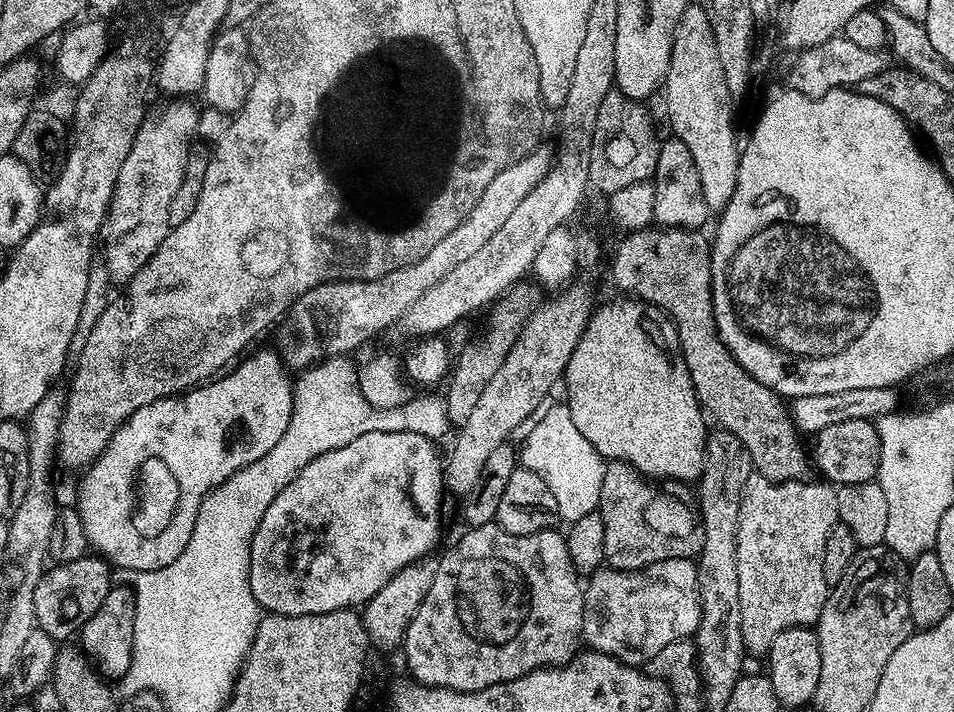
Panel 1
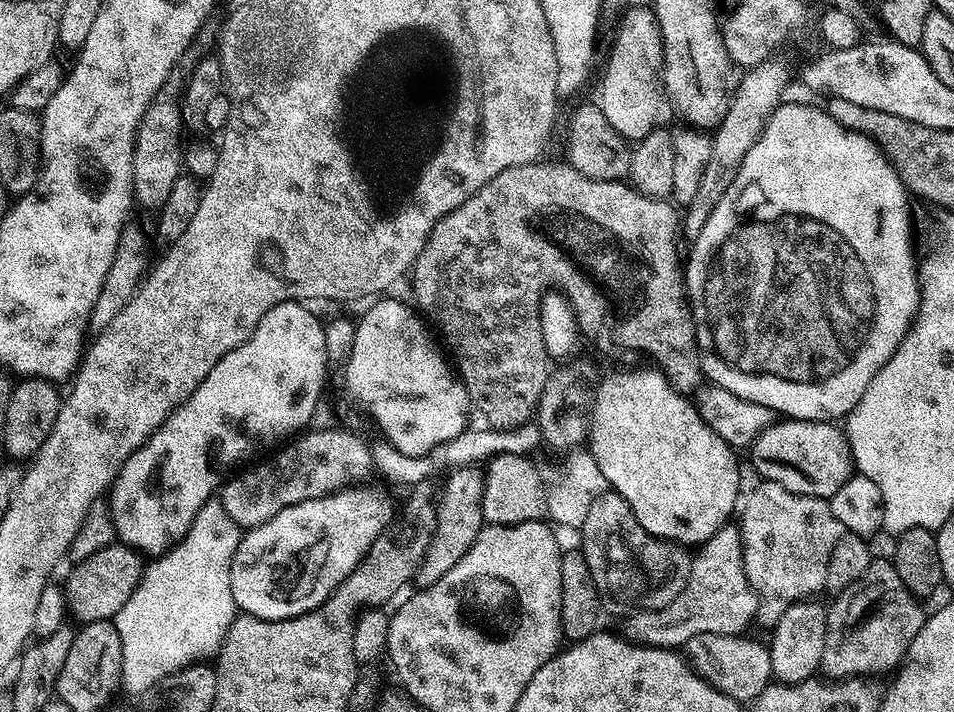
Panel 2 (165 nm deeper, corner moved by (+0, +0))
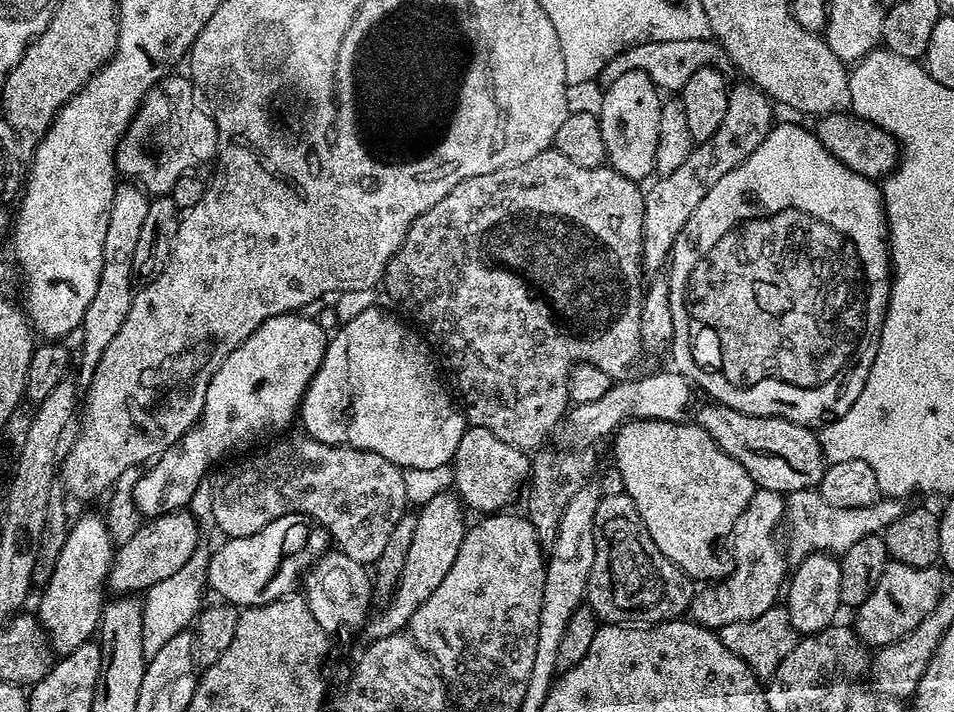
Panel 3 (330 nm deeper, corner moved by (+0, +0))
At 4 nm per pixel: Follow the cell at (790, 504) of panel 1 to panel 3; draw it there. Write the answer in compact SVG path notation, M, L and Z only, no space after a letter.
M811 488L801 492L789 492L786 496L786 556L789 561L799 562L813 552L842 554L862 538L879 536L906 511L905 501L900 498L880 498L870 506L839 508L830 506L819 491Z

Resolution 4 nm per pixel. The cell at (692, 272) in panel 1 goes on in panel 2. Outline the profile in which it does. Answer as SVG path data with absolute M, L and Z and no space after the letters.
M533 162L510 166L499 172L494 178L490 178L490 182L486 182L480 187L480 191L475 192L470 198L466 198L466 202L462 202L462 206L458 206L453 212L446 214L433 226L429 240L418 254L416 263L411 267L410 279L412 278L412 296L416 299L415 307L431 321L439 339L446 345L447 351L454 361L455 371L464 384L465 390L468 391L471 407L484 415L485 422L483 423L489 429L498 431L510 430L533 417L550 371L550 364L548 364L550 357L542 342L540 297L544 295L549 286L553 286L563 293L568 288L580 288L580 276L596 276L596 288L608 288L608 296L616 296L616 300L620 300L620 308L624 308L624 292L628 292L628 308L636 308L636 304L640 304L640 300L644 300L644 296L656 296L656 336L644 336L644 332L640 332L640 328L636 328L636 340L632 340L632 344L648 344L648 348L652 348L652 354L656 352L652 360L679 392L698 393L702 387L702 373L700 351L696 345L696 322L692 318L692 310L688 303L688 293L684 286L682 252L680 256L680 244L676 241L682 236L681 213L679 211L676 213L677 209L668 200L655 200L649 196L643 196L627 182L586 178L582 174L578 174L578 170L574 170L572 165L567 162L544 163Z

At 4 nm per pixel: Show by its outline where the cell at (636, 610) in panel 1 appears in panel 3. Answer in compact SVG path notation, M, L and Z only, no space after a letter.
M757 487L734 529L736 541L732 544L732 552L736 555L736 565L733 566L728 580L721 579L711 586L701 587L704 589L701 592L699 589L693 595L691 619L704 628L718 630L734 622L753 620L758 618L758 614L766 614L766 610L777 607L786 584L786 556L782 551L781 541L780 544L776 541L776 531L779 528L781 531L785 520L785 497L774 490Z

